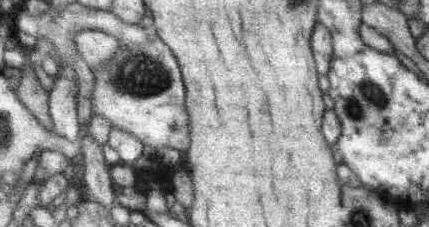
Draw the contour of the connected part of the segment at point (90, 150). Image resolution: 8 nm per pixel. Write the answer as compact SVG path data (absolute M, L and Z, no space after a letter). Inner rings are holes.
M81 126L80 140L77 141L82 160L78 176L84 181L86 187L85 200L99 203L100 206L112 208L114 194L117 194L109 176L110 165L102 156L102 145L96 144L90 134L86 134L87 126Z

